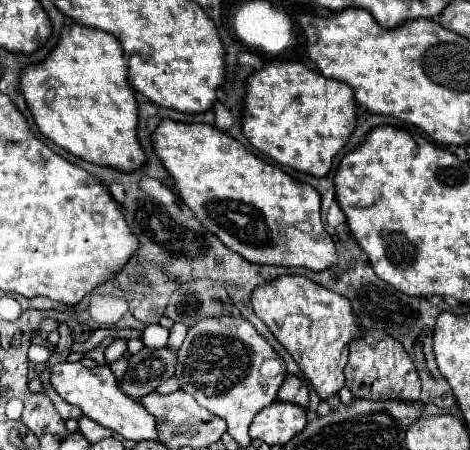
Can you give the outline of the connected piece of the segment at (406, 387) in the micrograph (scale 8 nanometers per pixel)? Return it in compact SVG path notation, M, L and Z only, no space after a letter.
M363 330L363 338L351 342L345 380L347 380L347 388L357 398L367 398L367 400L387 398L387 400L413 404L419 402L419 394L421 394L421 382L409 354L403 350L403 346L399 346L399 342L395 342L395 338L387 334L379 334L379 330Z

